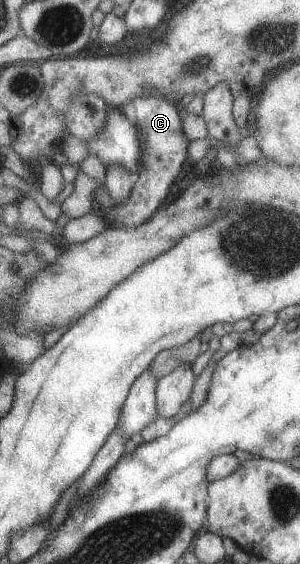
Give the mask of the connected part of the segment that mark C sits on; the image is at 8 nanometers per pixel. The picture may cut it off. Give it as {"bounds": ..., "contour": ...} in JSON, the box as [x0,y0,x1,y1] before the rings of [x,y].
{"bounds":[105,89,192,228],"contour":[[[156,89],[150,95],[142,95],[130,101],[130,113],[132,111],[136,117],[136,125],[140,127],[140,135],[142,135],[144,167],[142,167],[142,173],[135,178],[136,183],[130,201],[124,205],[115,205],[112,209],[105,209],[105,211],[111,224],[137,228],[156,215],[164,199],[170,195],[170,189],[182,171],[182,164],[192,160],[190,158],[190,139],[184,135],[181,110],[177,103],[166,99]]]}

